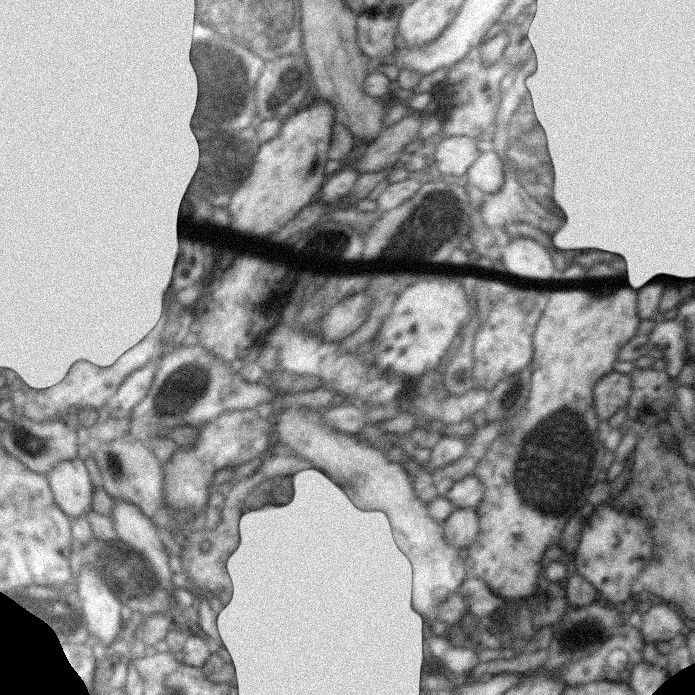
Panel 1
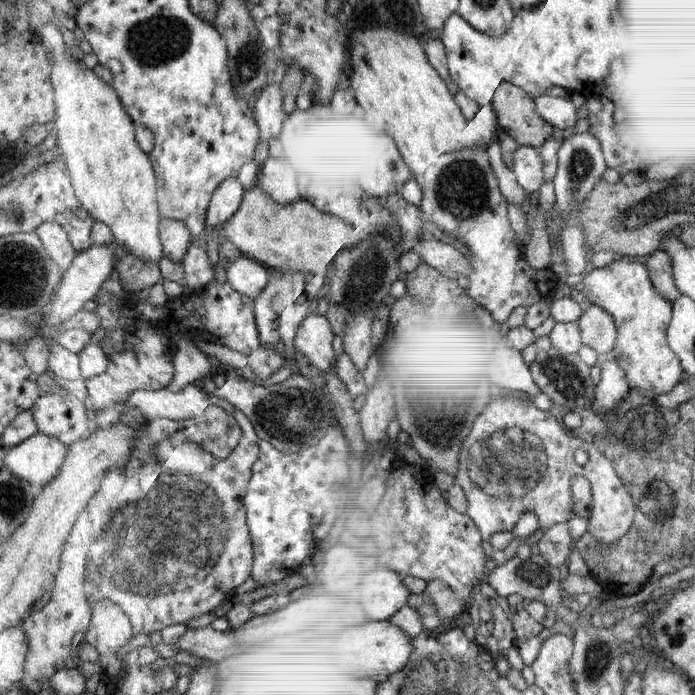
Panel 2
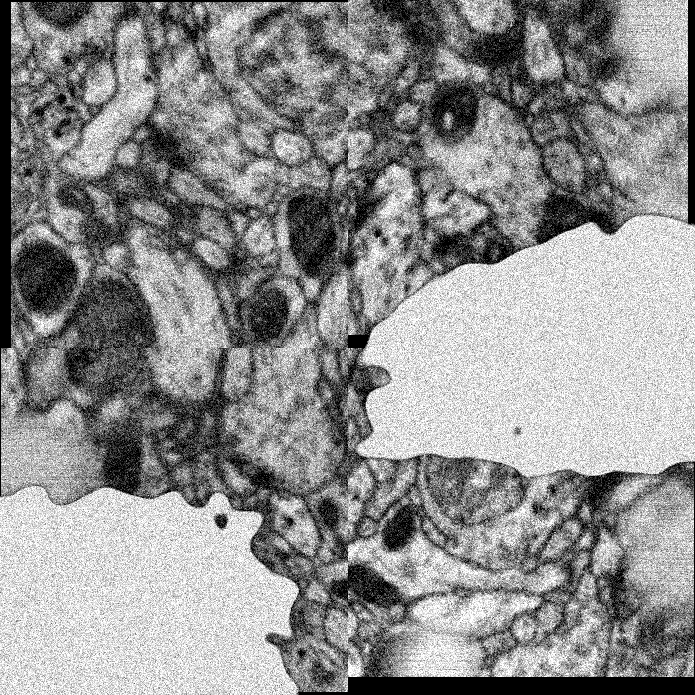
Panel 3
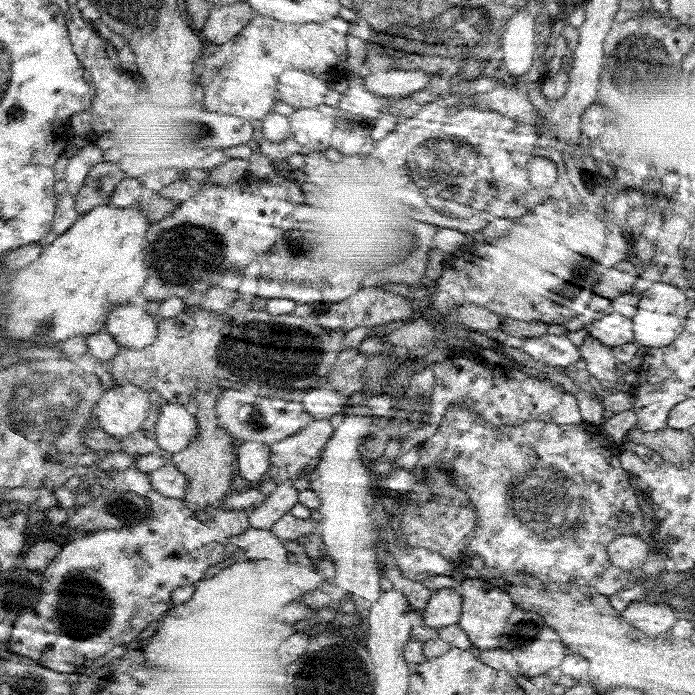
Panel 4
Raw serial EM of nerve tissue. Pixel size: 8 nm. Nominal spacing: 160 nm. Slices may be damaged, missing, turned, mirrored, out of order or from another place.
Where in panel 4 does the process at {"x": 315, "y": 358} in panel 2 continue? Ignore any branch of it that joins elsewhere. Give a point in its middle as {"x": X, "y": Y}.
{"x": 322, "y": 401}

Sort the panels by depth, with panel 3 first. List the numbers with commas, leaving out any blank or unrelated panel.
3, 1, 4, 2

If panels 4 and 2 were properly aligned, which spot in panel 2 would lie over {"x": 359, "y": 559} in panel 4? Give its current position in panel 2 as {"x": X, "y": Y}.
{"x": 113, "y": 352}

